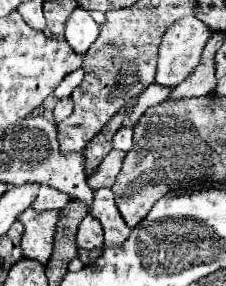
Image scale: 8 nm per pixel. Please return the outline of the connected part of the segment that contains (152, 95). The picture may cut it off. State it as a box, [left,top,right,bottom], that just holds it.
[129,84,173,122]

